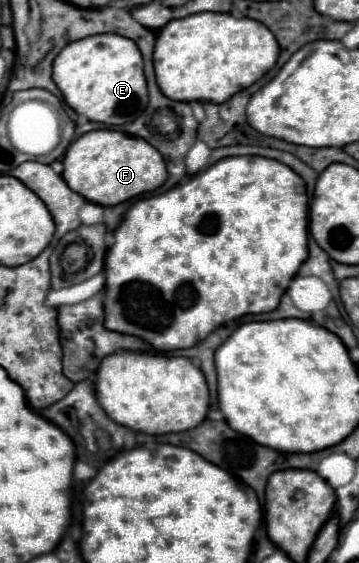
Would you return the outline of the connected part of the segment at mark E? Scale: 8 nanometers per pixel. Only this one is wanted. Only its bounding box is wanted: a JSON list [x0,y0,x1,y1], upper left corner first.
[53,35,147,125]

